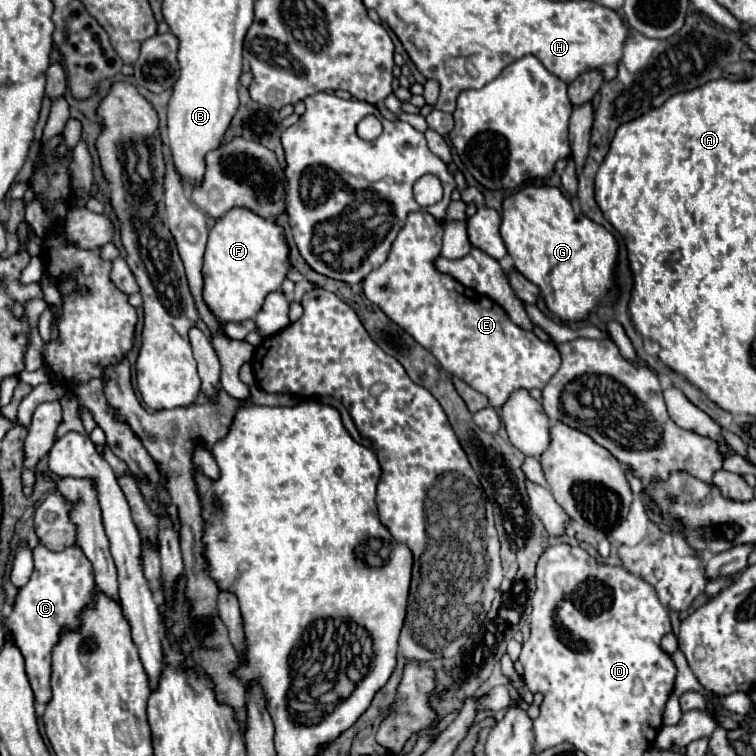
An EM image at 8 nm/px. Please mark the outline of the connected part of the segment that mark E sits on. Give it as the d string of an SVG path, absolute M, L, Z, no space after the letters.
M411 212L391 246L387 262L375 268L363 280L363 294L373 304L381 306L387 318L397 326L401 326L409 336L413 336L417 344L425 346L439 360L445 372L461 378L471 388L485 394L489 406L501 410L501 406L509 400L509 394L513 390L519 388L541 390L559 370L561 356L553 344L541 342L533 332L525 332L517 324L513 324L505 314L505 310L491 298L485 298L483 294L479 298L475 290L461 286L461 282L449 278L449 274L441 274L435 268L435 260L441 254L441 238L443 238L443 222L437 222L437 218L433 218L429 212Z

